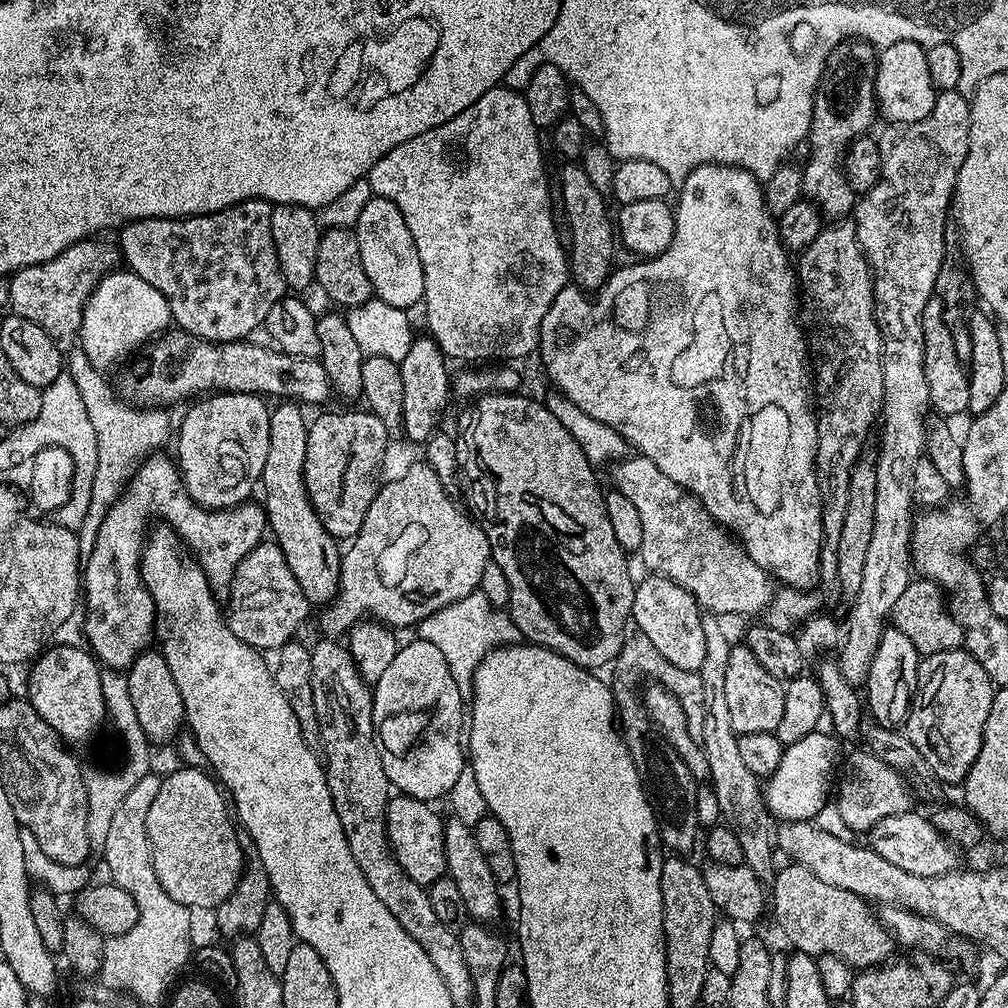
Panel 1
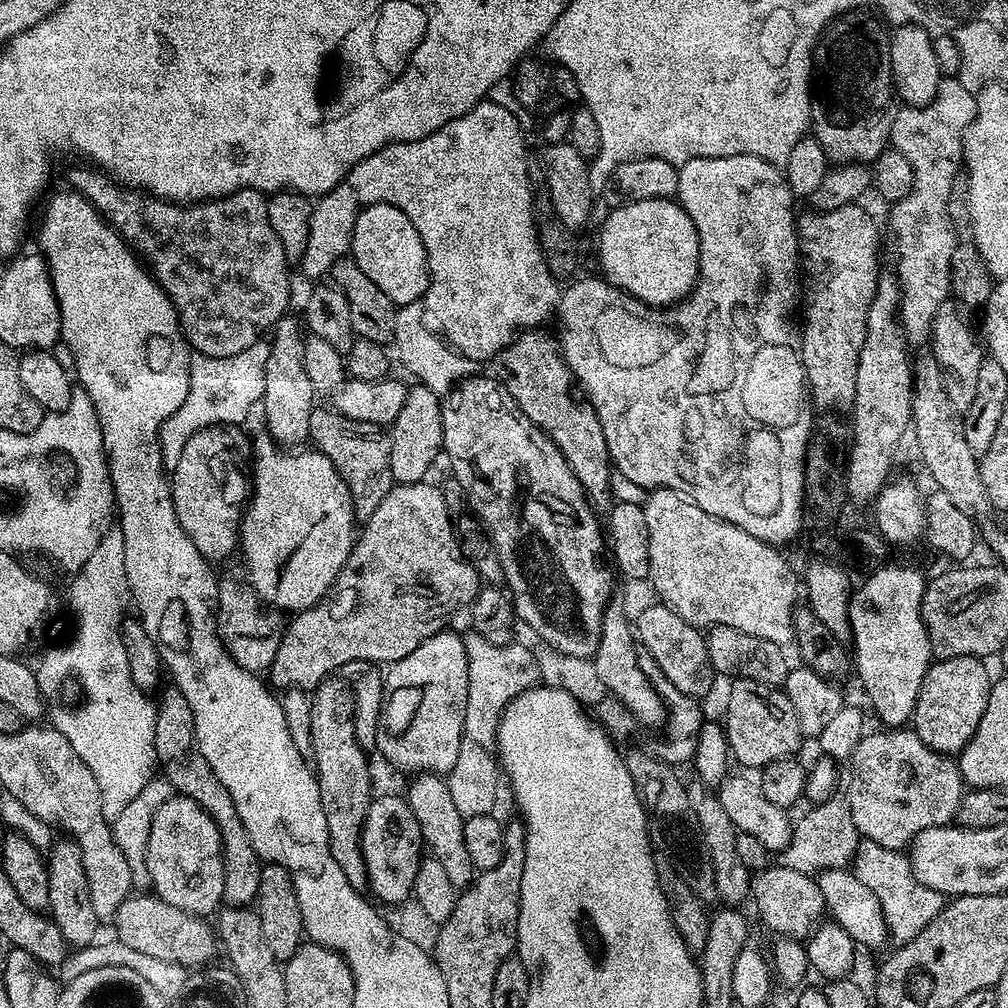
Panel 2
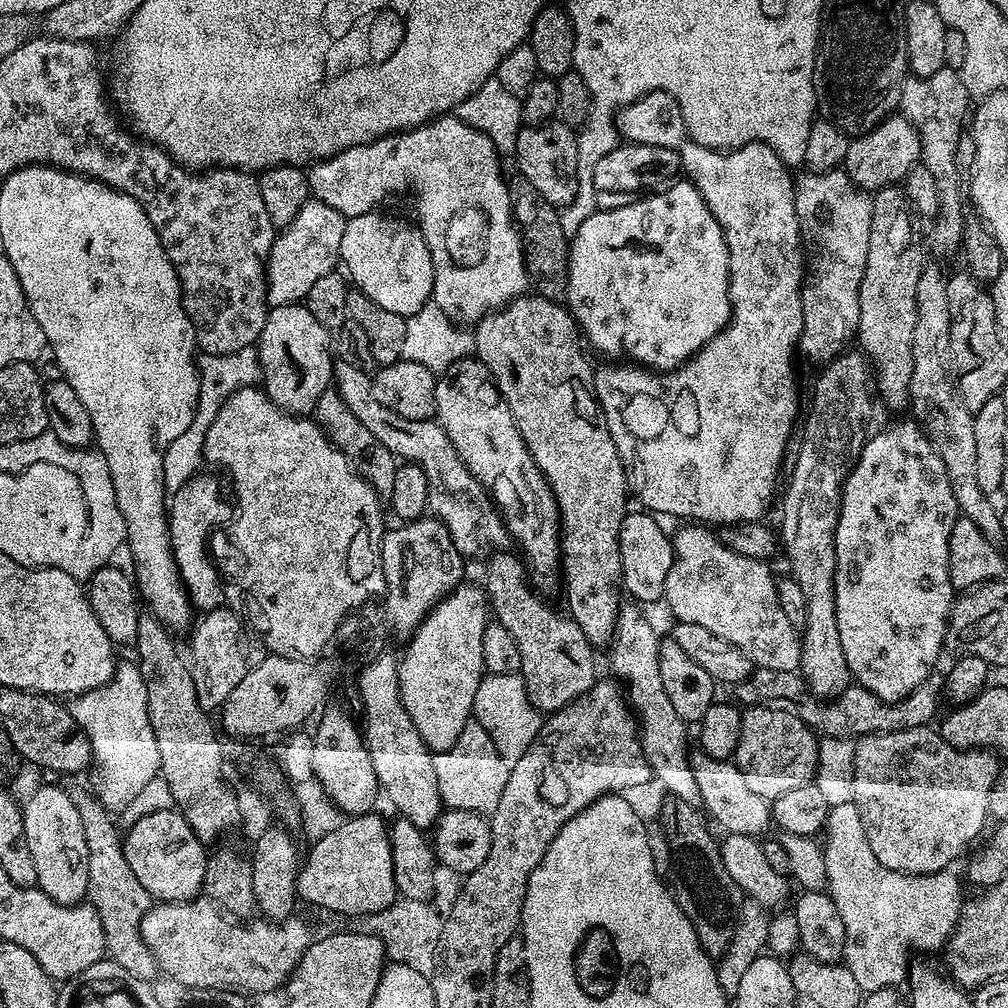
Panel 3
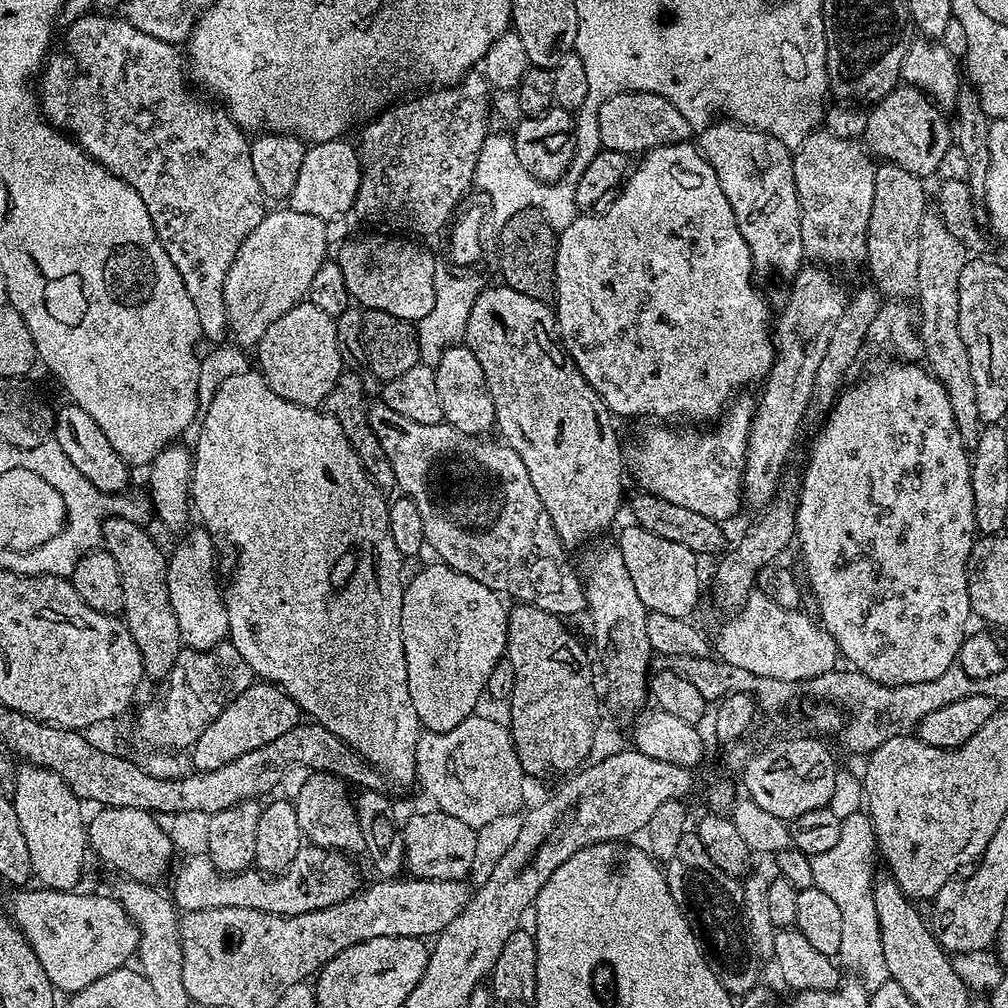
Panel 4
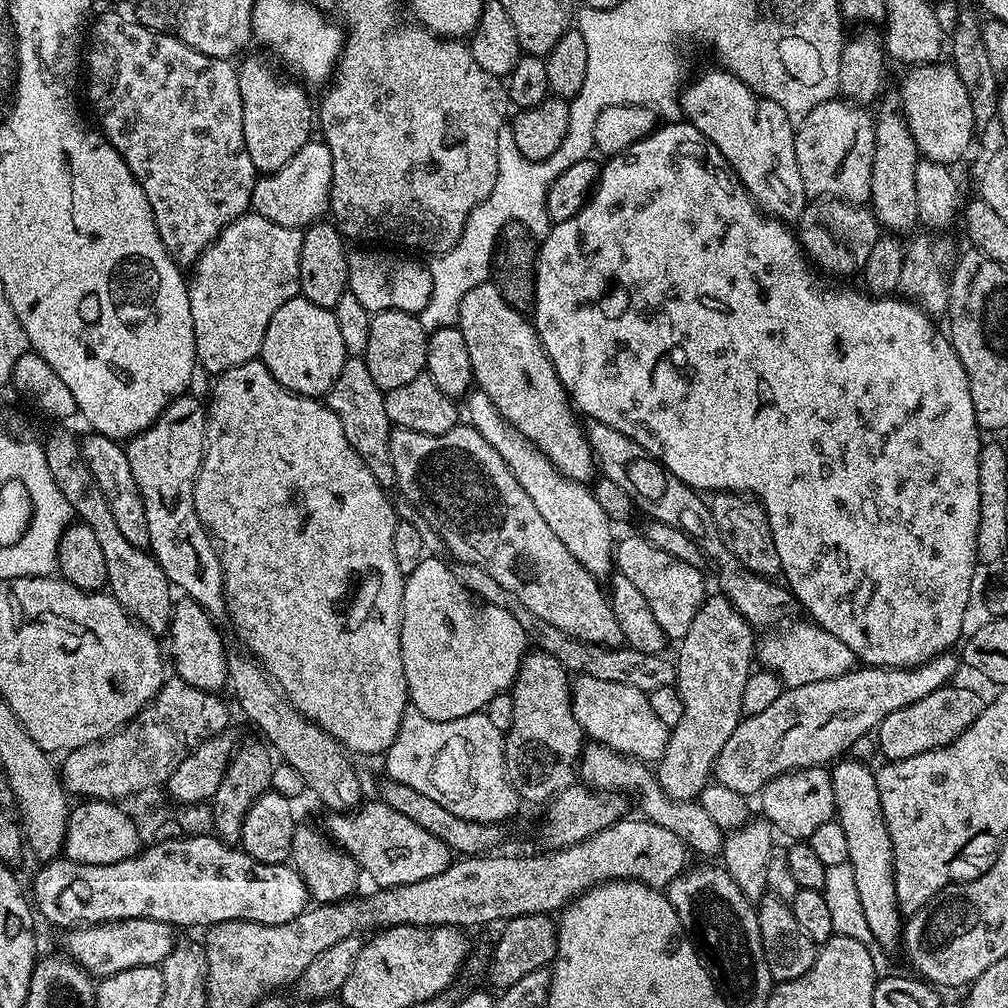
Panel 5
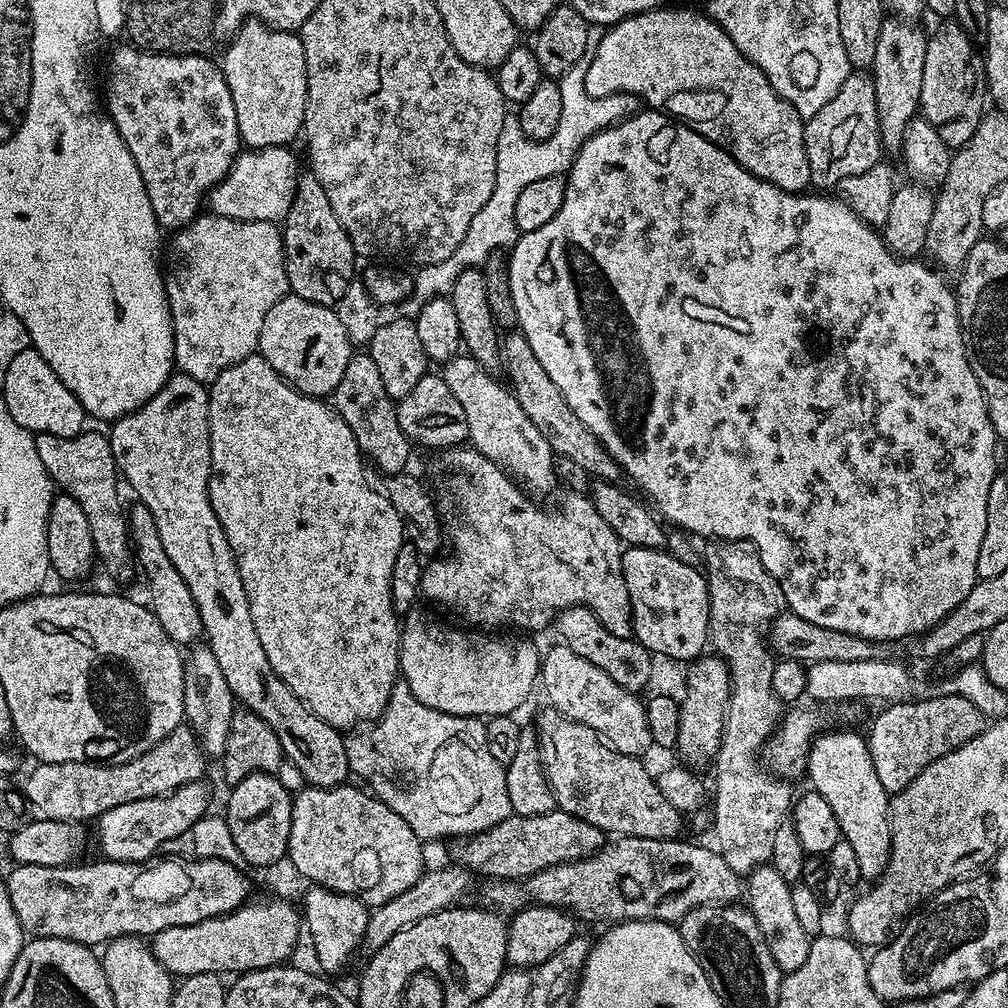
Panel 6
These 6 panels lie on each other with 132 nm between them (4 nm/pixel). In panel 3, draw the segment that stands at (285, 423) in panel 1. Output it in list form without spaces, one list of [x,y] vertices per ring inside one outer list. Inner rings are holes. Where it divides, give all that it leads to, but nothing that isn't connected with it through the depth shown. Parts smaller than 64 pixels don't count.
[[[303,303],[287,304],[277,308],[269,307],[266,326],[262,330],[258,341],[260,355],[260,375],[263,391],[284,412],[301,418],[315,413],[318,398],[329,391],[334,380],[334,340],[330,330],[310,314],[310,310]]]

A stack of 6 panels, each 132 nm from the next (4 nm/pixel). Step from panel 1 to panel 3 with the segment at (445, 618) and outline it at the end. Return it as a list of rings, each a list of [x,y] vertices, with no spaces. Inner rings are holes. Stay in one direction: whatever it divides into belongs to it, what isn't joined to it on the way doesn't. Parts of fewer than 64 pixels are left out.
[[[488,674],[478,686],[478,694],[474,694],[472,716],[475,723],[490,734],[490,742],[494,742],[494,750],[502,758],[502,762],[512,765],[530,750],[534,738],[538,738],[542,716],[528,697],[527,687],[520,674]]]

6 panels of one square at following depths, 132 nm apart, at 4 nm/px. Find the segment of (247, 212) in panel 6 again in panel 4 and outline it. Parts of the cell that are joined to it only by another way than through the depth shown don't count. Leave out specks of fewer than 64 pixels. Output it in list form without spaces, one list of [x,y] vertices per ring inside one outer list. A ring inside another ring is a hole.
[[[341,138],[313,144],[305,151],[290,197],[290,206],[295,212],[314,214],[325,222],[332,222],[335,216],[353,211],[360,185],[360,153],[346,141]]]

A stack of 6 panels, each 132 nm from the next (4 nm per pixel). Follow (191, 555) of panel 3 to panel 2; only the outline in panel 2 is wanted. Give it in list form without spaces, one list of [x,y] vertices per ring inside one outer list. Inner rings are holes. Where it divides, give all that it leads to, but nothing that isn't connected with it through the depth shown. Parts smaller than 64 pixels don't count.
[[[230,424],[202,429],[186,443],[178,466],[170,472],[174,514],[178,514],[178,522],[182,522],[182,530],[186,530],[190,542],[210,562],[224,560],[238,548],[242,513],[250,496],[250,480],[246,475],[250,440],[244,437],[242,429]]]

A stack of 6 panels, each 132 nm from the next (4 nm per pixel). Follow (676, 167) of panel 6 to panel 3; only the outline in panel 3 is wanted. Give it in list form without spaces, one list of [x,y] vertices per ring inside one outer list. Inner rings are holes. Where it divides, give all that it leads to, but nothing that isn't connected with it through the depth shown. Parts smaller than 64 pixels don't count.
[[[677,179],[676,183],[665,192],[645,195],[643,198],[633,199],[631,202],[624,202],[621,208],[608,208],[598,210],[578,226],[575,236],[571,237],[568,250],[568,290],[566,293],[566,304],[572,316],[576,320],[577,329],[582,333],[583,339],[592,343],[596,352],[604,356],[620,356],[616,358],[627,358],[637,365],[649,370],[671,372],[672,369],[695,356],[698,349],[706,346],[717,336],[721,330],[728,325],[732,318],[732,303],[728,293],[728,275],[730,274],[730,258],[728,247],[722,226],[714,218],[710,206],[702,198],[702,194],[687,179]],[[907,419],[898,421],[893,428],[882,429],[877,436],[876,433],[869,435],[864,441],[862,454],[840,490],[840,521],[834,534],[834,598],[838,614],[838,634],[842,638],[842,654],[846,654],[846,666],[850,666],[852,679],[859,687],[870,690],[870,694],[891,704],[903,696],[909,696],[918,686],[926,683],[933,675],[932,667],[940,660],[940,652],[945,651],[948,615],[952,613],[954,603],[954,589],[950,578],[950,530],[954,530],[954,522],[960,516],[960,507],[954,498],[954,490],[950,490],[950,478],[942,458],[928,441],[928,435],[919,423],[915,419]]]

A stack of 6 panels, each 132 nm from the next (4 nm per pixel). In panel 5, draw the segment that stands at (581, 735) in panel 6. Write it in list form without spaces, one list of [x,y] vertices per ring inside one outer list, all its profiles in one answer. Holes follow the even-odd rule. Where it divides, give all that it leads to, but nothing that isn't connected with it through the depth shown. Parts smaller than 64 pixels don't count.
[[[588,742],[585,743],[579,758],[578,776],[588,788],[597,793],[629,792],[630,795],[637,796],[640,799],[639,815],[643,819],[658,826],[666,826],[666,830],[674,830],[674,834],[678,834],[678,838],[682,838],[682,842],[687,844],[695,855],[697,852],[700,858],[716,858],[723,853],[725,829],[720,828],[718,822],[714,822],[714,818],[710,818],[710,814],[706,814],[706,810],[702,810],[696,800],[670,800],[649,765],[620,752],[613,752],[606,744]]]

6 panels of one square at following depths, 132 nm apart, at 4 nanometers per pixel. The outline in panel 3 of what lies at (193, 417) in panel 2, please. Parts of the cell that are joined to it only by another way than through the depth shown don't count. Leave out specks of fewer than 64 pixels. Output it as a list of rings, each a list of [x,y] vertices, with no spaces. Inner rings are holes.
[[[244,347],[228,355],[210,355],[201,353],[197,357],[197,371],[200,377],[199,402],[196,404],[194,418],[181,437],[167,447],[163,458],[163,478],[165,489],[169,493],[177,492],[188,480],[199,473],[204,462],[206,434],[213,425],[221,406],[242,388],[255,387],[261,381],[259,349]]]

